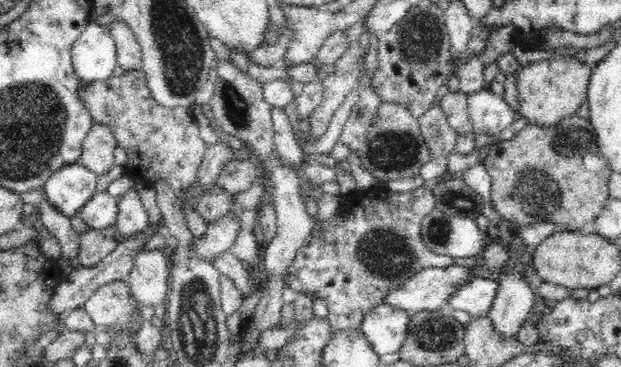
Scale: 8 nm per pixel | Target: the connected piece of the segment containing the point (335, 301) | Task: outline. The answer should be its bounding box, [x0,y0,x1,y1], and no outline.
[284,184,454,332]

